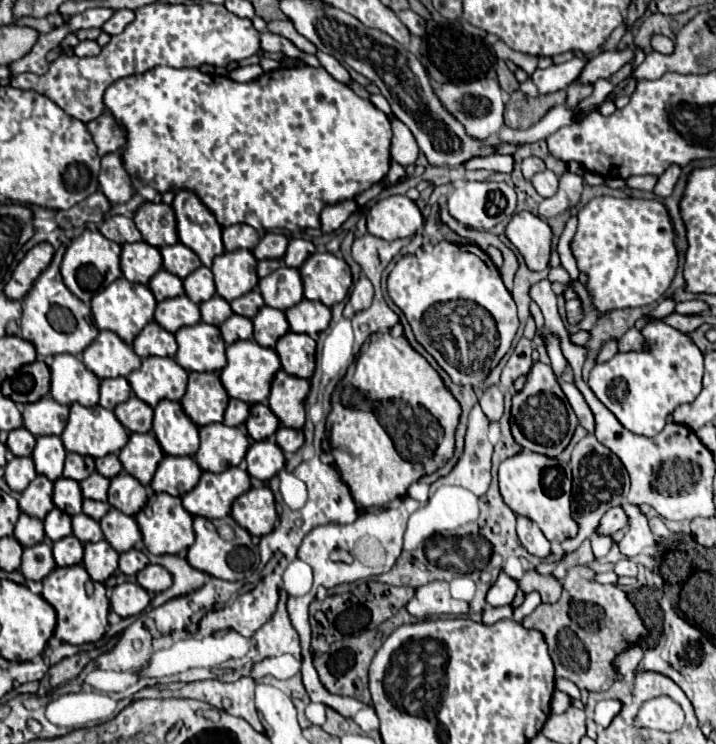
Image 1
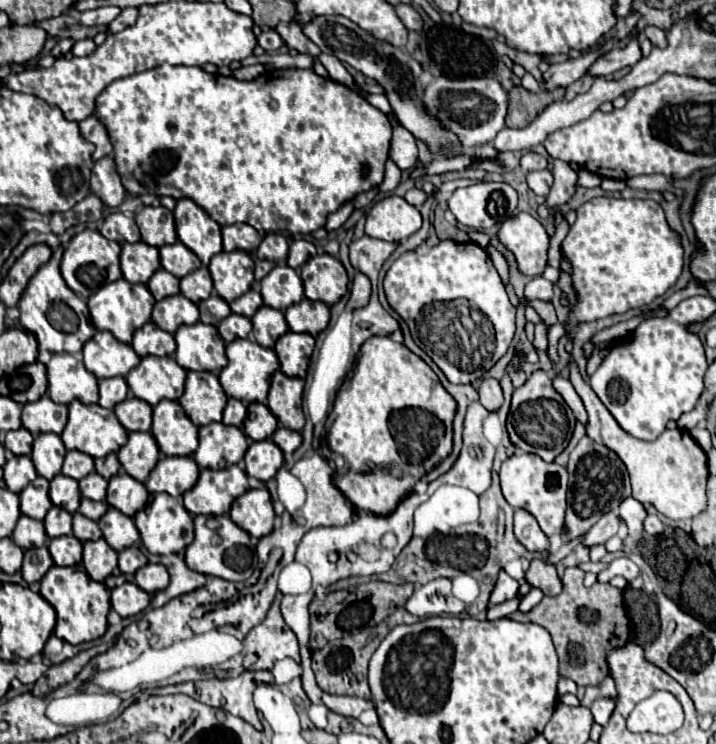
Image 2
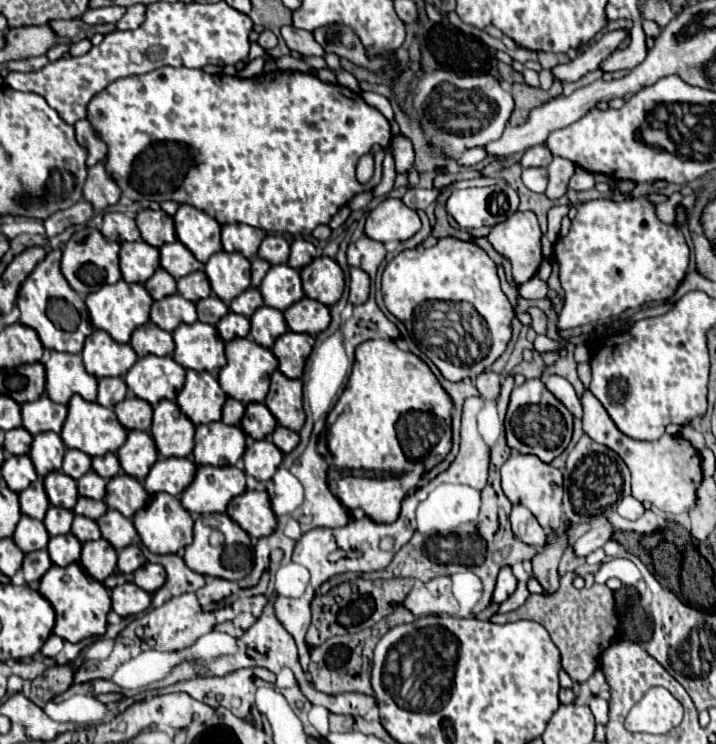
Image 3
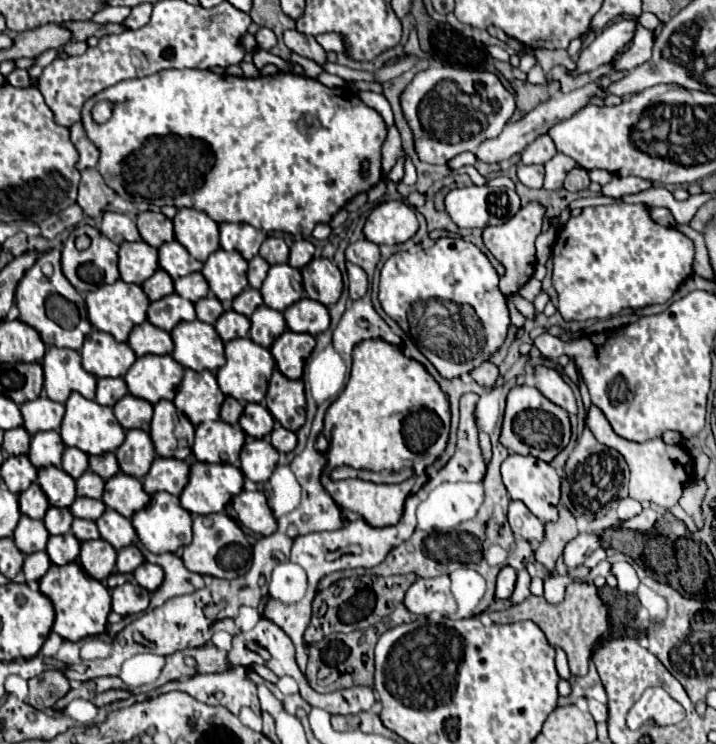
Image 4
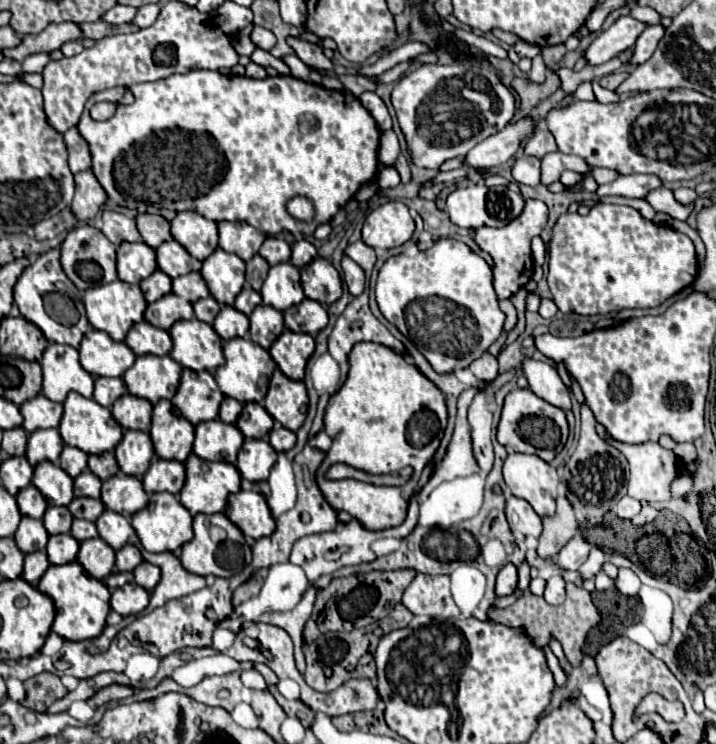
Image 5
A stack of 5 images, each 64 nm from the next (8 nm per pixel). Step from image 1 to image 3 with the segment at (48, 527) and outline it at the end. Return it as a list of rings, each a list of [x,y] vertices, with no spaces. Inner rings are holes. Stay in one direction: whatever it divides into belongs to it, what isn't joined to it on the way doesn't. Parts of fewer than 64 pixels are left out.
[[[50,506],[48,512],[46,512],[46,518],[44,518],[44,526],[46,526],[50,536],[68,534],[70,526],[72,526],[72,518],[74,518],[74,514],[70,510]]]

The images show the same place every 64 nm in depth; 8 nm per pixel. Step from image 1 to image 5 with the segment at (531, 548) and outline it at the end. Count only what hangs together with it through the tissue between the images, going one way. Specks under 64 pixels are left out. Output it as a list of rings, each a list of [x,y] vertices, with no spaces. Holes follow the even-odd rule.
[[[518,496],[506,498],[506,518],[508,518],[510,530],[520,532],[524,536],[538,538],[542,532],[540,516],[532,510],[532,506],[524,498],[518,498]]]

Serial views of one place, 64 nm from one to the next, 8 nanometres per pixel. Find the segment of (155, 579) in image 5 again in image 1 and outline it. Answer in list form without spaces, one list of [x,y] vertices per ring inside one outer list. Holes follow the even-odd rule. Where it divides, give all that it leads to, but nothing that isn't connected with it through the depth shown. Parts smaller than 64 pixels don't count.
[[[148,564],[146,568],[142,568],[136,574],[136,580],[150,594],[158,594],[158,592],[170,588],[170,582],[172,582],[170,572],[164,566],[154,566],[154,564]]]

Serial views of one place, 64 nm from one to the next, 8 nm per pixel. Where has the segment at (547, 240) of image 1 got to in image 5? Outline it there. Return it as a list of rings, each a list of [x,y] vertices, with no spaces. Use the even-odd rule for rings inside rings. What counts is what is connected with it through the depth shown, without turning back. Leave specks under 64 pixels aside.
[[[526,200],[526,208],[522,214],[510,222],[504,228],[478,228],[474,232],[476,244],[492,256],[492,278],[494,278],[494,292],[498,300],[510,298],[512,294],[518,292],[518,288],[526,286],[526,282],[532,276],[532,252],[530,252],[530,240],[538,236],[548,220],[548,208],[540,200]]]

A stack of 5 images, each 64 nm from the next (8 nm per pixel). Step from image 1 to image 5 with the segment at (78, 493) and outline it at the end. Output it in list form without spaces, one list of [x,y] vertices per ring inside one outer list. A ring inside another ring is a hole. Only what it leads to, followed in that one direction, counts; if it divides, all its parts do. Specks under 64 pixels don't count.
[[[40,462],[34,466],[32,484],[42,492],[50,506],[68,506],[74,498],[72,478],[52,462]]]

